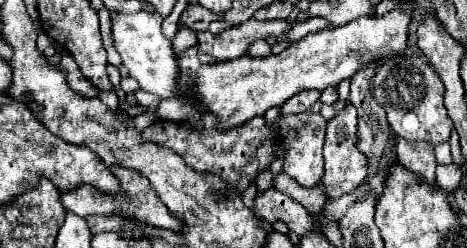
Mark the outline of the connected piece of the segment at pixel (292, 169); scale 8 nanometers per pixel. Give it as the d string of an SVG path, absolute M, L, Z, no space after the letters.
M305 111L299 115L285 115L279 121L279 131L281 131L285 147L287 147L283 171L287 175L291 175L297 183L301 183L303 187L315 187L323 177L321 149L323 149L323 139L325 139L325 125L327 125L327 119L323 115L311 113L311 111Z

